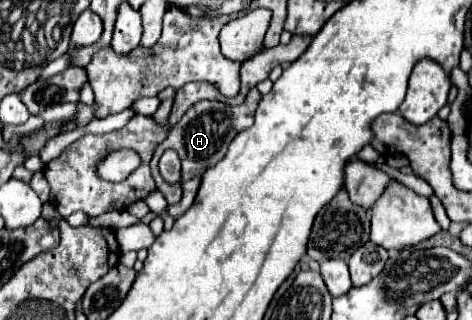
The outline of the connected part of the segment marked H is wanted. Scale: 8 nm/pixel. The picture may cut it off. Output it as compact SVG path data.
M254 87L254 89L248 91L246 101L244 101L242 105L230 107L230 105L226 105L226 103L222 103L222 101L198 101L198 103L194 103L194 105L182 115L182 119L170 129L168 137L164 139L164 143L160 143L160 145L156 147L156 153L154 153L152 163L150 163L150 167L152 167L152 177L154 177L154 181L156 181L156 187L158 187L158 189L162 191L162 195L166 197L168 205L174 205L174 203L180 201L180 197L182 197L182 187L180 187L178 183L176 183L176 185L170 185L170 183L166 183L166 181L162 179L162 175L160 175L160 171L158 171L158 159L162 157L162 153L164 153L166 149L174 149L174 151L180 155L180 159L182 159L182 179L184 179L184 181L188 181L188 179L192 179L192 177L196 177L196 175L202 175L208 167L216 165L216 163L226 155L230 141L232 141L240 131L252 127L252 123L254 123L254 111L256 111L256 107L258 107L258 103L260 103L260 97L262 97L262 95L260 95L258 89Z

